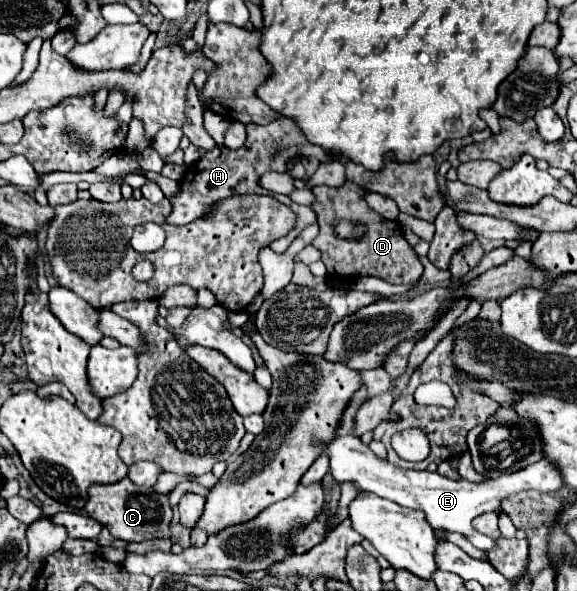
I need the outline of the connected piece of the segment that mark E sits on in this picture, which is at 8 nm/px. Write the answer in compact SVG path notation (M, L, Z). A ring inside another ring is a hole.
M334 435L328 443L314 439L314 443L322 449L324 455L330 459L330 473L336 481L354 481L360 489L376 493L384 499L390 499L402 507L422 511L426 515L426 521L432 527L442 527L448 531L462 533L472 545L476 545L482 551L496 549L496 541L490 541L484 535L476 535L472 529L472 519L484 511L498 511L500 501L512 493L528 491L528 489L542 489L544 485L560 485L560 475L548 461L538 461L534 465L528 465L516 473L502 473L502 477L486 483L470 483L466 479L452 481L440 473L430 471L408 471L402 467L390 465L386 459L378 459L358 437L354 435Z

